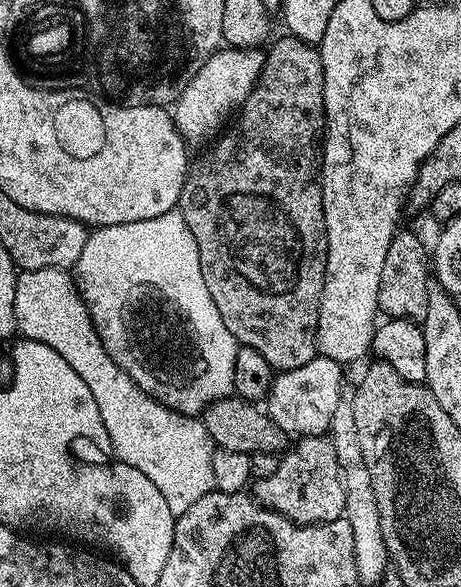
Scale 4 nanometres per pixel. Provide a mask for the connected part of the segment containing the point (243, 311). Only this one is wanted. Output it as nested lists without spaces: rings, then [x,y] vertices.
[[[285,33],[282,36],[282,39],[275,40],[276,38],[274,38],[268,44],[270,47],[269,51],[264,52],[265,64],[261,70],[261,76],[257,78],[253,91],[245,98],[245,102],[236,112],[235,122],[212,144],[214,147],[198,163],[196,160],[190,166],[189,174],[185,176],[179,204],[183,221],[187,221],[187,229],[191,229],[191,237],[195,237],[195,245],[199,249],[199,265],[203,273],[203,281],[207,285],[207,293],[211,293],[211,301],[215,301],[215,309],[219,309],[219,317],[223,317],[223,325],[227,325],[227,329],[231,329],[231,333],[240,346],[255,349],[255,353],[267,357],[269,364],[278,372],[294,371],[307,365],[307,361],[318,358],[319,305],[323,297],[325,270],[327,269],[327,225],[323,217],[320,173],[321,152],[325,137],[323,61],[320,50],[314,44],[305,43],[292,33]]]

